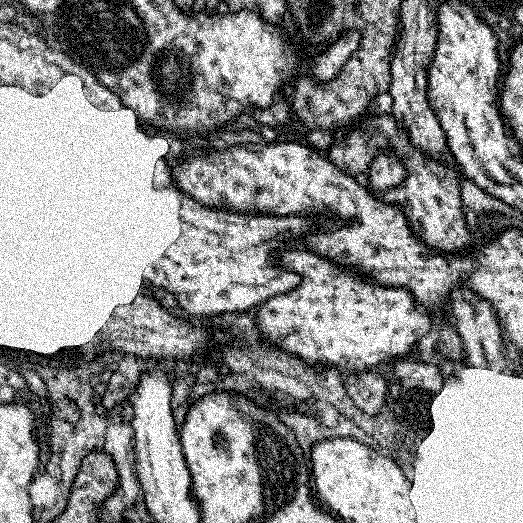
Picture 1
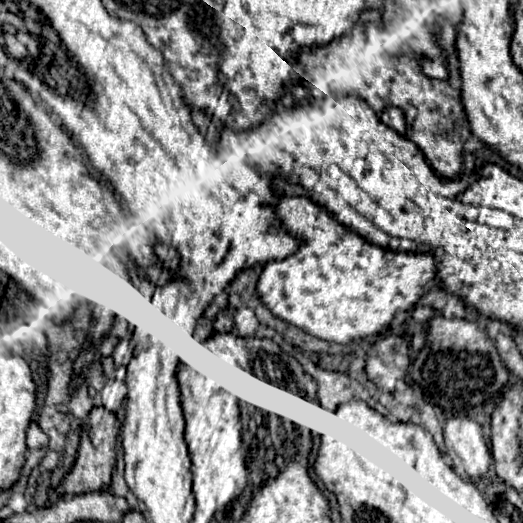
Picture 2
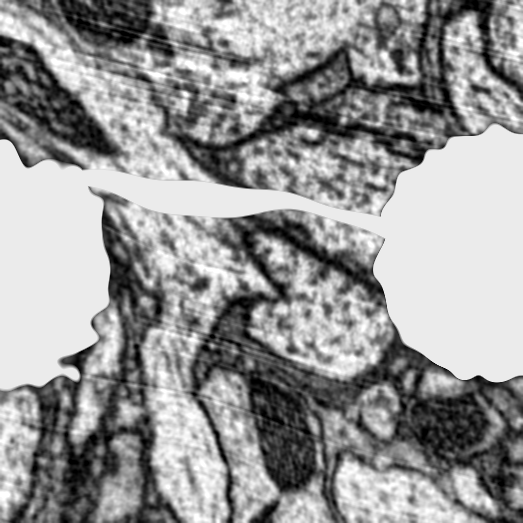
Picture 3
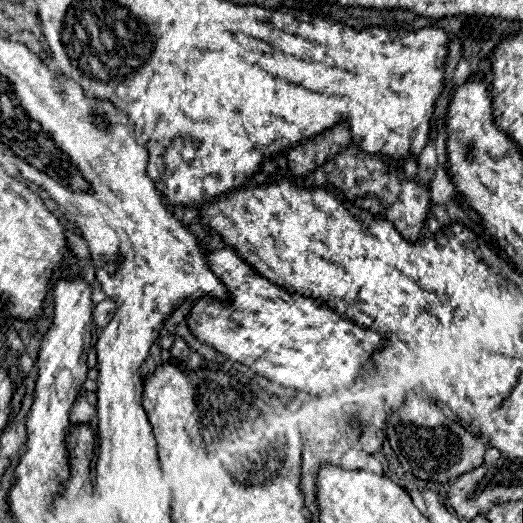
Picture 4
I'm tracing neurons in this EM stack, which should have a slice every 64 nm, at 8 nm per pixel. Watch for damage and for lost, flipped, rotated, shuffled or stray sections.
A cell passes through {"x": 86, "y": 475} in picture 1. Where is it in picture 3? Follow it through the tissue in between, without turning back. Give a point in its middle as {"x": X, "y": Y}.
{"x": 120, "y": 503}

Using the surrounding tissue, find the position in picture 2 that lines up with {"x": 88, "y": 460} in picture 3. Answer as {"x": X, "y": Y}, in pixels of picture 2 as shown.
{"x": 76, "y": 423}

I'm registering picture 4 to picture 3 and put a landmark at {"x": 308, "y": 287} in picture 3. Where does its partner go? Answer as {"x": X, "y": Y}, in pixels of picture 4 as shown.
{"x": 275, "y": 309}

